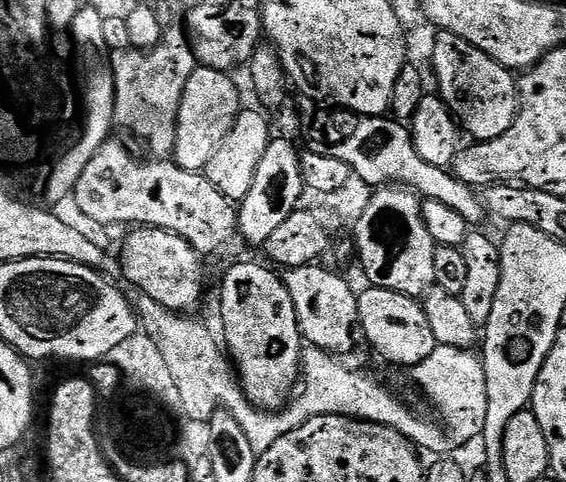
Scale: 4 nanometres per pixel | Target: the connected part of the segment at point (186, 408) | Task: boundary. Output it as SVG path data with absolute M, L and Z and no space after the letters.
M141 294L139 300L141 301L141 306L139 302L138 323L142 333L153 340L160 357L165 360L171 378L175 381L175 386L180 393L179 408L181 412L184 412L184 417L187 420L207 424L218 409L224 408L230 412L231 416L243 428L253 452L258 457L261 457L263 452L267 452L267 449L271 448L275 441L279 440L279 437L295 431L296 428L301 428L303 424L307 424L308 420L315 419L316 416L337 414L356 421L368 421L376 425L389 426L398 431L418 449L422 451L425 449L437 454L433 456L445 456L448 455L445 454L447 452L453 452L471 441L475 442L481 436L483 427L487 422L486 372L485 366L480 360L480 355L472 349L451 348L450 345L437 346L435 351L431 352L431 356L427 356L426 360L421 361L411 372L416 384L423 390L430 402L447 422L447 432L443 431L435 423L419 418L405 405L400 404L398 398L373 375L361 370L355 370L347 366L342 357L312 346L306 347L302 351L301 389L303 388L303 393L300 394L299 392L285 407L282 407L276 413L261 411L254 406L244 390L242 390L240 381L235 379L232 363L224 352L218 337L216 340L205 325L193 318L189 318L193 316L186 316L178 311L166 308L165 305L159 304L157 300L146 294Z

